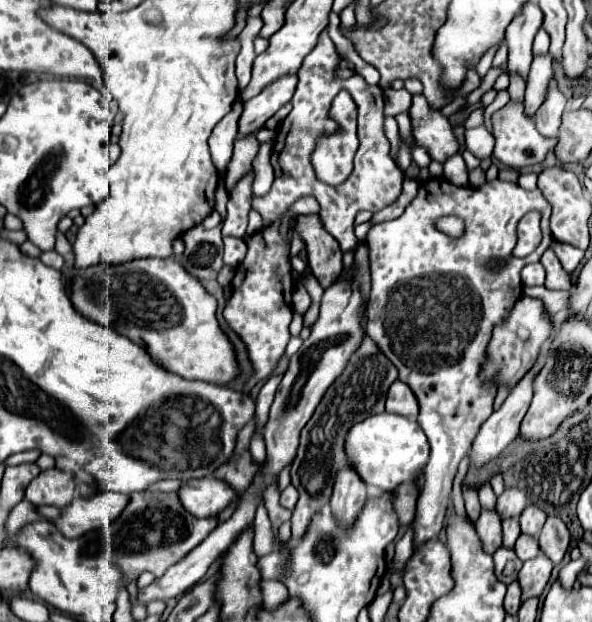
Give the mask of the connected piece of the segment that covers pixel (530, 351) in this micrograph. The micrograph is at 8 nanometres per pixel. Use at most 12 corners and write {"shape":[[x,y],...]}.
{"shape":[[522,297],[494,327],[484,373],[514,387],[552,331],[542,301]]}

